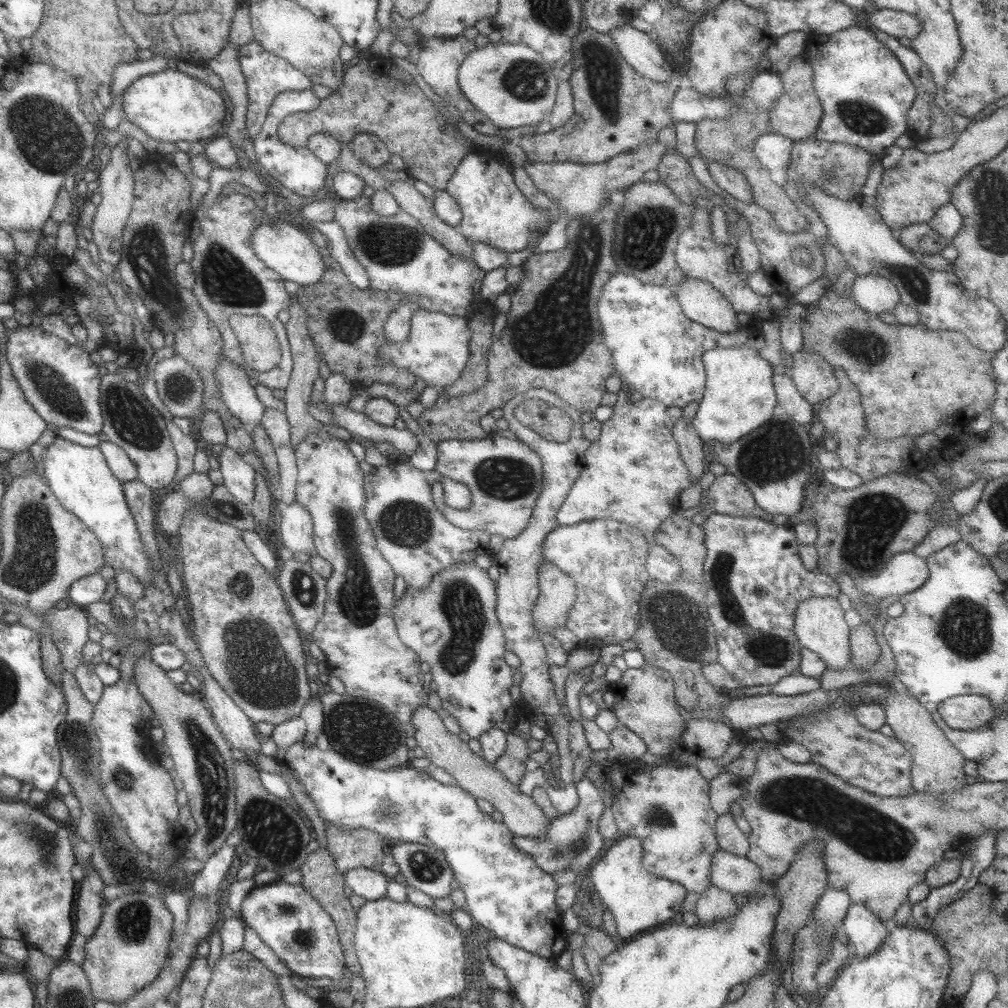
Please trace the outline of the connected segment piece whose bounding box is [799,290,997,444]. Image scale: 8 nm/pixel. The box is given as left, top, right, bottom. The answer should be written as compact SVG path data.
M827 290L818 300L813 303L804 304L805 318L799 324L802 334L802 351L810 350L819 354L832 367L841 367L847 375L847 378L858 388L861 397L861 407L863 407L863 415L865 415L865 429L875 437L875 440L882 444L890 444L891 440L897 437L917 437L925 432L934 432L934 430L943 422L950 422L951 419L967 412L967 416L975 416L975 414L984 413L993 405L995 399L995 370L991 364L992 354L987 353L968 344L960 332L945 330L929 330L923 324L914 324L913 326L903 324L887 324L882 320L882 316L861 310L852 298L845 298L834 294Z

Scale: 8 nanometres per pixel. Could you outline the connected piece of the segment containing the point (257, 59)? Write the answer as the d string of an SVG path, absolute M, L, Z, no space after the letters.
M255 42L239 45L237 50L237 61L241 67L241 73L245 77L247 85L247 110L245 110L245 126L249 136L249 141L253 142L255 136L259 135L261 125L267 116L272 100L285 91L299 91L310 89L312 82L309 81L307 75L302 71L293 68L286 60L280 59L278 56L264 54L262 47Z

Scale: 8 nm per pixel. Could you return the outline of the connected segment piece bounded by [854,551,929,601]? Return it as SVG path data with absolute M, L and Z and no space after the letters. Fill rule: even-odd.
M899 551L875 576L854 581L861 592L880 601L887 596L900 597L913 592L925 582L928 574L924 558L912 551Z

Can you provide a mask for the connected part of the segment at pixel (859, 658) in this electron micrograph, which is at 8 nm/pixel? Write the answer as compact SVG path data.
M862 620L857 626L850 628L849 646L851 654L851 664L857 670L865 670L877 660L880 648L875 642L873 630L867 620Z

